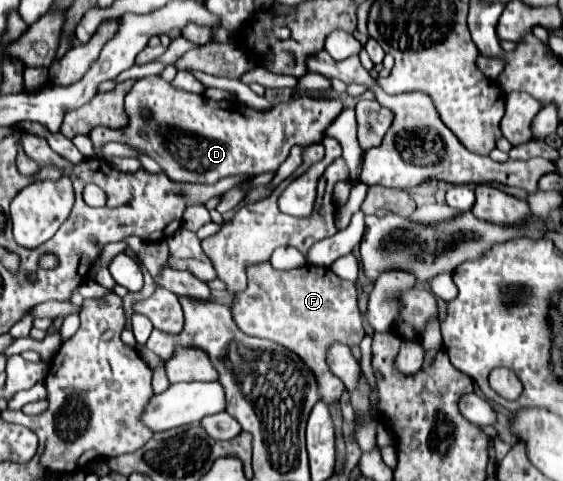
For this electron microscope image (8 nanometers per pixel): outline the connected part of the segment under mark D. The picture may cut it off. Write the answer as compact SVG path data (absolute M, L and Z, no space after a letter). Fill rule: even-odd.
M147 76L139 78L133 88L129 90L127 98L127 112L131 114L131 122L127 128L121 130L111 130L97 126L89 132L91 142L95 144L95 150L101 152L103 142L129 142L131 146L143 148L153 160L159 162L159 166L165 170L165 174L173 182L181 184L215 184L221 178L227 176L257 176L263 172L275 172L283 160L289 156L289 150L293 146L305 146L305 144L317 144L325 138L325 130L329 124L339 116L343 110L343 100L341 98L313 98L313 96L299 96L291 98L289 102L279 102L267 112L259 112L249 108L247 104L239 100L209 100L201 94L185 92L181 88L171 86L167 80L161 76ZM141 108L147 108L151 112L151 118L145 120L141 116Z

